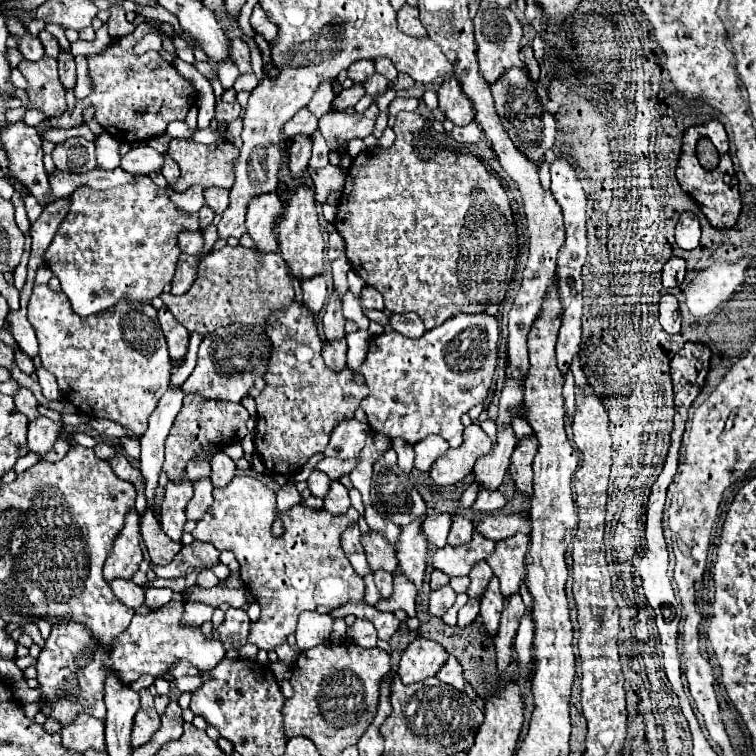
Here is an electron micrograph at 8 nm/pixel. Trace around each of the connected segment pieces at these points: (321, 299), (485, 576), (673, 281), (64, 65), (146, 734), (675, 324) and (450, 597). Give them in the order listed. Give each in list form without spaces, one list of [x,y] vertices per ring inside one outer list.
[[[322,275],[302,283],[302,291],[304,291],[304,305],[316,315],[322,311],[324,303],[326,303],[326,297],[328,297],[328,287],[326,287],[326,281]]]
[[[480,561],[480,563],[476,563],[474,567],[472,567],[472,571],[470,571],[470,587],[468,587],[468,597],[470,599],[478,599],[484,591],[486,591],[486,587],[488,587],[488,583],[490,583],[490,579],[492,579],[492,571],[490,571],[490,565],[486,563],[486,561]]]
[[[670,257],[662,269],[662,285],[668,289],[680,285],[684,273],[686,273],[686,261],[682,257]]]
[[[60,53],[58,57],[58,71],[60,71],[60,81],[64,89],[72,89],[76,85],[76,65],[74,57],[70,53]]]
[[[148,689],[140,691],[142,707],[134,717],[134,729],[132,729],[132,747],[140,747],[150,741],[150,737],[158,731],[160,727],[160,715],[154,709],[154,697],[150,695]]]
[[[672,293],[662,295],[662,299],[660,299],[660,325],[664,327],[666,333],[674,335],[680,331],[680,323],[682,323],[682,315],[680,315],[678,299]]]
[[[448,583],[442,585],[440,589],[436,589],[436,591],[430,593],[430,615],[442,617],[446,613],[446,609],[452,607],[454,601],[456,601],[454,589]]]

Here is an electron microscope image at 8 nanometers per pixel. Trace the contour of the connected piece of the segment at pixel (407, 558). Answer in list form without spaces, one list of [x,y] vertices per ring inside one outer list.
[[[418,519],[418,523],[410,523],[410,527],[404,527],[400,533],[400,543],[398,543],[398,561],[402,567],[402,573],[416,585],[418,589],[418,597],[416,603],[420,603],[420,595],[422,595],[422,587],[424,587],[424,569],[426,569],[426,557],[428,557],[428,541],[424,535],[420,535],[420,523],[422,519]]]

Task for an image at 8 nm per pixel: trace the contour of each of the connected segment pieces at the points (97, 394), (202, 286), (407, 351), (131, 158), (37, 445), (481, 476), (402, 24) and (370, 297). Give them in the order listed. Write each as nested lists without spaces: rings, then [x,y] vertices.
[[[34,289],[28,301],[28,321],[34,327],[40,343],[42,367],[56,377],[66,401],[74,403],[80,413],[116,421],[138,437],[146,431],[148,417],[156,409],[158,399],[166,393],[172,371],[166,339],[158,323],[158,311],[152,305],[142,307],[140,303],[134,303],[134,307],[130,307],[126,303],[118,303],[118,307],[112,307],[110,311],[82,319],[74,315],[70,301],[66,295],[62,295],[62,291],[56,293],[52,289]]]
[[[226,245],[218,251],[210,251],[202,259],[198,267],[198,277],[188,293],[162,293],[160,297],[188,331],[198,331],[206,335],[216,331],[218,327],[228,327],[234,323],[266,325],[274,311],[284,311],[290,307],[290,299],[294,299],[294,287],[278,253],[260,257],[254,255],[254,249]]]
[[[486,313],[456,315],[444,321],[442,325],[426,331],[420,339],[408,339],[394,331],[372,337],[370,351],[360,367],[370,389],[368,397],[360,403],[368,417],[370,429],[392,439],[400,437],[410,445],[436,433],[444,437],[450,443],[450,447],[460,447],[460,443],[464,443],[462,439],[464,425],[460,421],[462,415],[468,413],[474,405],[484,403],[492,387],[498,359],[498,339],[500,339],[498,321],[496,317],[490,317]]]
[[[138,145],[138,147],[132,147],[126,155],[122,155],[120,167],[124,171],[130,171],[136,175],[150,175],[150,173],[162,169],[164,155],[166,153],[160,153],[160,151],[152,149],[150,145]]]
[[[38,417],[34,423],[28,425],[28,451],[36,453],[38,459],[44,459],[50,447],[56,443],[60,429],[60,423],[48,417]]]
[[[512,427],[498,431],[498,443],[494,445],[492,453],[478,459],[474,465],[474,481],[480,483],[484,489],[498,489],[504,479],[504,473],[510,467],[510,455],[516,447],[516,437]]]
[[[404,5],[398,11],[398,29],[410,37],[428,37],[424,25],[418,19],[418,9],[410,5]]]
[[[364,287],[360,299],[362,299],[364,309],[378,309],[378,311],[384,309],[384,299],[378,291],[374,291],[374,287]]]

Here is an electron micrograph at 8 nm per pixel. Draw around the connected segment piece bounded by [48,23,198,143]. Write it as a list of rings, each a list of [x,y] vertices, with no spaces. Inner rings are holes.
[[[140,23],[134,33],[120,37],[112,45],[108,45],[102,53],[88,57],[88,73],[94,81],[94,93],[90,93],[84,99],[78,99],[74,105],[74,111],[66,111],[58,117],[50,117],[52,127],[80,127],[86,125],[84,111],[86,107],[94,107],[94,119],[104,127],[104,131],[110,131],[118,141],[144,141],[154,135],[162,135],[166,131],[166,125],[170,121],[182,121],[188,113],[188,109],[196,103],[198,91],[194,85],[184,79],[172,63],[162,59],[156,51],[146,51],[144,55],[134,53],[134,45],[146,35],[146,33],[166,34],[172,38],[174,29],[168,23],[160,23],[162,27],[154,29],[150,23]]]

